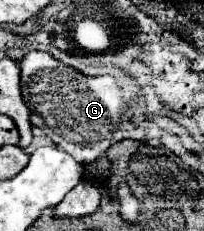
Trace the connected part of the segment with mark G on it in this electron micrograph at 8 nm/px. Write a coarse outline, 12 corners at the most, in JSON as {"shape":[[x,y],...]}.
{"shape":[[47,51],[19,61],[29,119],[77,161],[113,143],[123,87]]}

